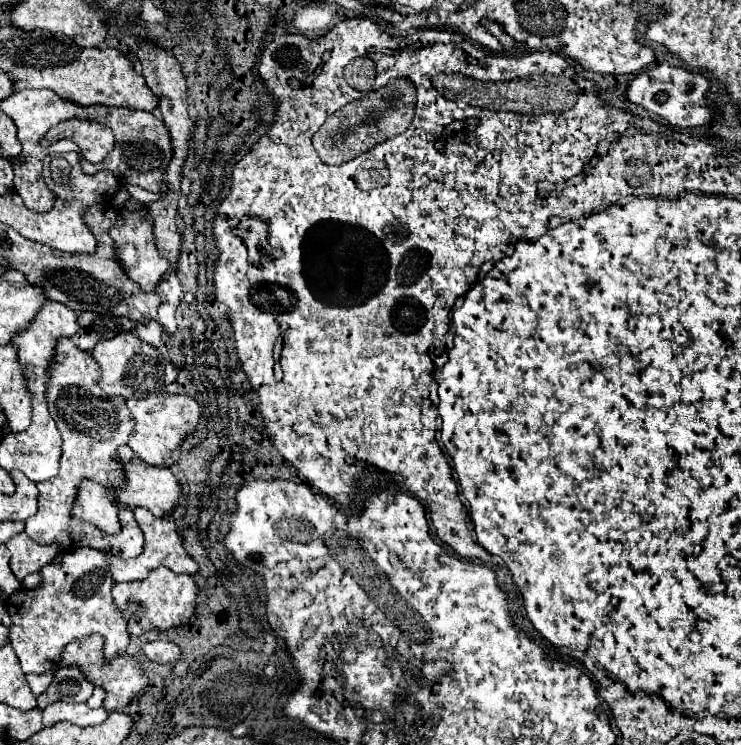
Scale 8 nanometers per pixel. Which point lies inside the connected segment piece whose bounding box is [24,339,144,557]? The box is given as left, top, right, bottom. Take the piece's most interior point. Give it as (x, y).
(93, 425)

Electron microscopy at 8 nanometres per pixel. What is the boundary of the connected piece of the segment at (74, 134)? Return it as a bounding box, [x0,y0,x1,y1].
[42,121,114,163]

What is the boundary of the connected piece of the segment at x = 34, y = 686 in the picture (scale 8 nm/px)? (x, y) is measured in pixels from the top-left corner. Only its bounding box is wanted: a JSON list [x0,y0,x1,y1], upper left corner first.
[28,671,54,695]

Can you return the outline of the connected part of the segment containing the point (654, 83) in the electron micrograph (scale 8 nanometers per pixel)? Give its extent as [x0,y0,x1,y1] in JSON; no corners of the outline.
[626,63,720,127]

